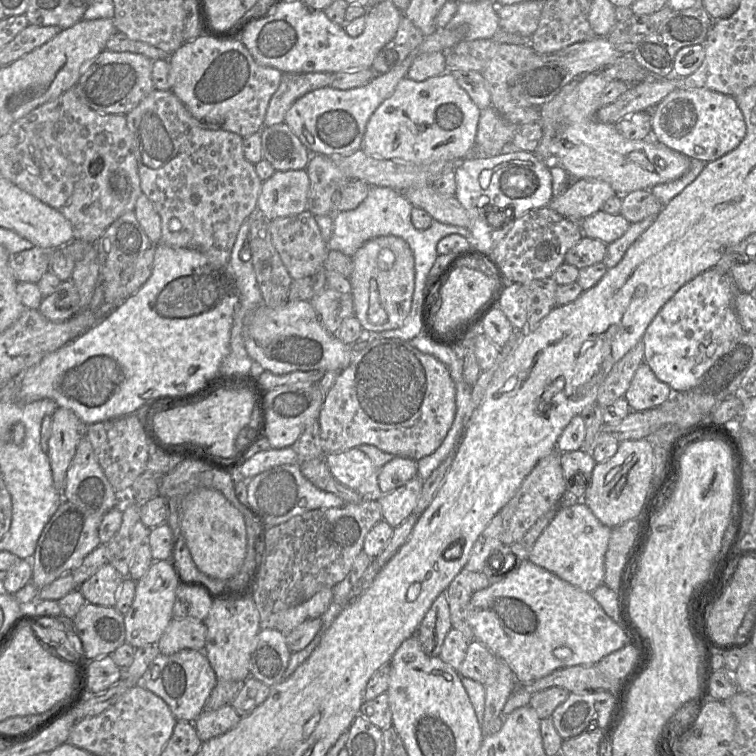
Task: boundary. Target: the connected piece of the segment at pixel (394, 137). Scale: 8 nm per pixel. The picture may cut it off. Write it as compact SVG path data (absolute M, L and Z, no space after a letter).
M450 72L414 81L408 77L397 84L392 95L369 118L360 149L370 156L414 163L461 162L475 144L481 111Z

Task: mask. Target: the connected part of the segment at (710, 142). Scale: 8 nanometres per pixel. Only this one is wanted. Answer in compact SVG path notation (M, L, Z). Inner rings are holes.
M707 88L675 89L651 111L651 138L690 159L712 162L734 150L746 135L736 99Z

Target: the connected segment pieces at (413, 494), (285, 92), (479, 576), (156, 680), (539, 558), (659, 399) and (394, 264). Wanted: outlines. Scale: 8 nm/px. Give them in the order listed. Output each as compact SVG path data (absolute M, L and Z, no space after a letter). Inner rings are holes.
M416 475L393 491L374 496L381 505L383 520L393 528L400 526L414 512L423 483Z
M283 73L280 85L270 99L263 127L284 123L285 115L293 103L308 92L330 87L333 74L318 73Z
M464 567L447 588L452 627L459 630L468 642L475 640L468 621L469 602L475 592L490 584L484 572L470 571Z
M184 649L172 655L159 653L141 678L141 684L169 706L177 721L194 722L204 710L217 678L204 651Z
M582 500L559 506L555 517L535 542L529 560L591 593L604 583L604 558L611 530L612 528L604 525Z
M644 361L636 370L625 393L633 411L643 411L665 402L674 392L668 384L660 381Z
M393 235L375 237L366 241L350 258L353 270L349 281L354 302L354 315L362 328L380 332L400 327L410 312L414 291L414 257L408 243L404 239Z

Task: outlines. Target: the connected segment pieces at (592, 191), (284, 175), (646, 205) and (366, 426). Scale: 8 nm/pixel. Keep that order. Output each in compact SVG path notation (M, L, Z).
M595 178L573 179L567 189L553 197L546 207L580 222L601 210L603 204L615 195L616 192L606 181Z
M305 169L275 171L262 182L257 209L268 220L307 210L309 178Z
M636 190L619 195L622 215L628 222L636 223L651 215L658 215L664 205L652 194L651 190Z
M382 338L353 354L350 365L340 371L324 397L319 411L320 439L324 456L359 445L374 445L394 456L418 460L434 452L444 440L456 413L456 387L447 367L408 340Z

